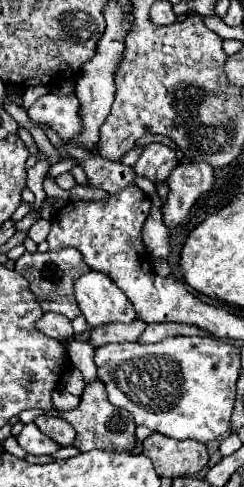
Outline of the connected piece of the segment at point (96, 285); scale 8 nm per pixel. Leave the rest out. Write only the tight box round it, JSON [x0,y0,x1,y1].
[74,270,136,326]

